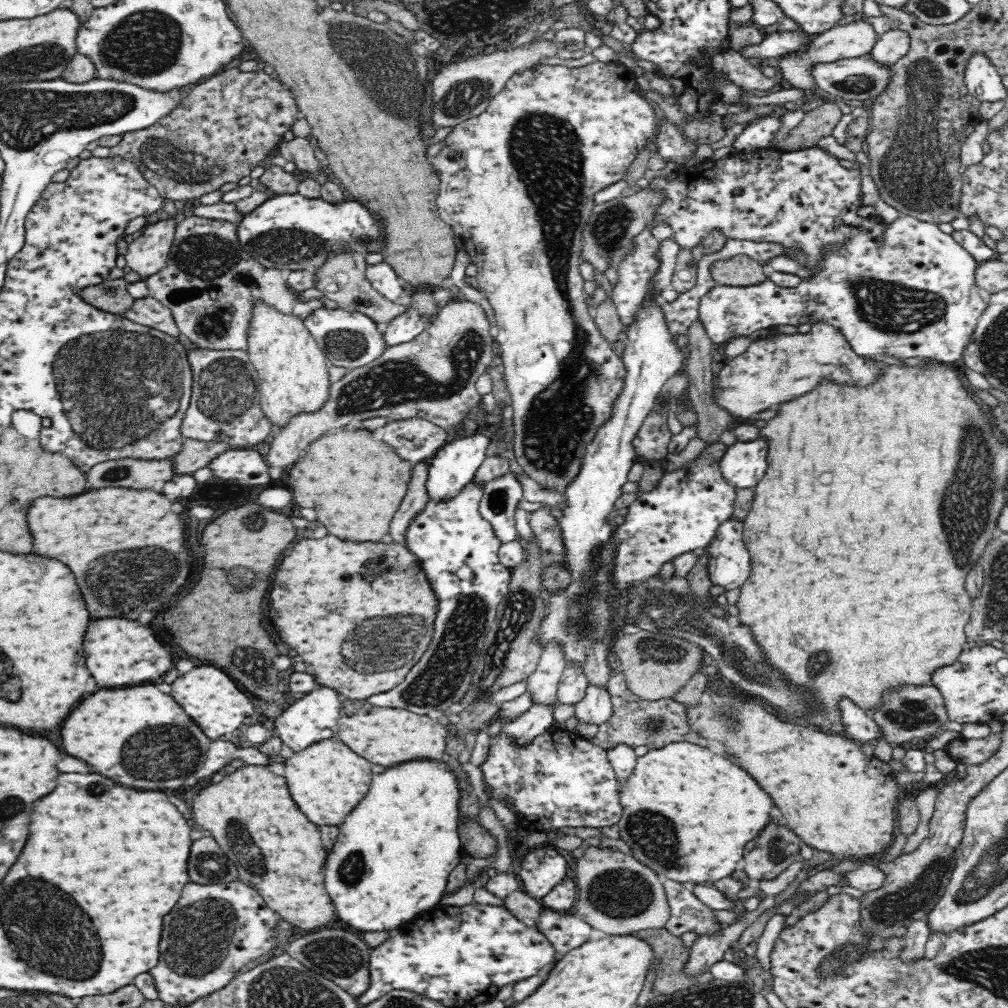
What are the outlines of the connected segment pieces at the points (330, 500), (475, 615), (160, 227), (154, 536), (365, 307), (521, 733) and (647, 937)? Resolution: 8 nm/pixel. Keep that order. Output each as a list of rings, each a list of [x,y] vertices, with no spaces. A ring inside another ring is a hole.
[[[336,429],[334,434],[320,436],[308,446],[308,452],[290,470],[290,478],[294,486],[294,500],[302,508],[314,508],[318,520],[328,528],[330,534],[354,542],[380,542],[384,534],[388,534],[388,524],[406,496],[411,472],[410,462],[402,460],[386,442],[374,440],[372,432],[367,429],[356,432]]]
[[[470,481],[456,496],[447,501],[438,502],[429,499],[424,510],[420,510],[410,522],[403,545],[408,547],[421,563],[427,574],[432,590],[436,593],[438,612],[434,625],[434,634],[430,646],[426,649],[420,662],[410,669],[407,677],[384,694],[375,694],[367,701],[374,706],[406,708],[416,714],[424,714],[438,719],[437,712],[445,713],[449,706],[460,702],[472,684],[472,674],[479,664],[481,648],[490,625],[496,620],[497,608],[501,600],[508,594],[511,569],[499,559],[501,540],[494,533],[494,526],[480,515],[479,504],[484,496],[484,484]]]
[[[179,211],[174,218],[147,224],[142,235],[136,237],[127,247],[125,253],[127,266],[134,272],[148,277],[162,270],[167,264],[176,227],[185,218]]]
[[[100,488],[90,492],[86,490],[72,498],[36,498],[28,508],[28,526],[34,538],[34,554],[50,556],[70,566],[70,570],[76,574],[92,620],[114,616],[136,620],[142,612],[152,612],[166,602],[172,602],[172,594],[176,594],[180,586],[188,582],[190,552],[184,544],[184,520],[180,514],[172,512],[172,502],[160,492],[159,488]]]
[[[344,251],[338,253],[337,256],[332,253],[327,261],[315,270],[315,280],[317,280],[315,287],[320,292],[324,292],[325,298],[334,300],[336,304],[339,304],[340,309],[351,313],[367,314],[377,325],[383,328],[387,322],[402,314],[406,310],[406,305],[398,305],[389,301],[372,288],[365,273],[368,265],[365,257],[360,253]]]
[[[550,702],[546,704],[534,703],[524,714],[517,719],[510,720],[503,726],[503,731],[515,740],[517,744],[526,744],[532,738],[540,736],[544,730],[552,725],[555,718],[555,710],[560,702]]]
[[[665,927],[645,929],[628,936],[639,938],[652,947],[653,958],[659,962],[655,966],[652,996],[672,996],[676,991],[688,990],[698,983],[707,983],[714,979],[709,969],[696,976],[685,972],[689,949],[681,937],[672,935]]]

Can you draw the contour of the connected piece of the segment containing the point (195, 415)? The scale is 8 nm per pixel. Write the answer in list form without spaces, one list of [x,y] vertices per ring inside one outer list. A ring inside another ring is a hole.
[[[195,349],[188,354],[188,360],[193,372],[193,391],[188,411],[185,412],[181,431],[186,439],[210,442],[212,440],[223,440],[232,448],[251,448],[266,443],[274,434],[273,424],[262,411],[259,401],[259,390],[256,369],[250,362],[250,357],[245,350],[208,350]]]

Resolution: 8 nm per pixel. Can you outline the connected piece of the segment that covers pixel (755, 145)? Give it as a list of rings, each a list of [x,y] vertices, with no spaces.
[[[781,112],[748,122],[748,127],[736,135],[732,148],[736,152],[768,148],[768,143],[780,128],[780,117]]]

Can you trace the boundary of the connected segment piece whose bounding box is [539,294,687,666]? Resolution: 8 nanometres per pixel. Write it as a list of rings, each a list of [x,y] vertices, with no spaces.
[[[648,294],[641,304],[639,313],[635,321],[627,328],[625,332],[625,347],[622,351],[624,368],[626,369],[625,382],[622,391],[618,394],[615,404],[612,408],[611,418],[596,430],[596,436],[592,438],[586,448],[584,456],[580,463],[580,470],[576,478],[563,489],[568,499],[567,507],[558,514],[560,520],[560,529],[562,530],[563,541],[565,544],[565,565],[571,572],[573,581],[565,591],[560,591],[555,595],[545,596],[545,605],[548,613],[541,620],[539,630],[539,641],[544,647],[548,640],[555,640],[563,646],[565,658],[574,660],[578,665],[585,664],[586,650],[596,642],[611,642],[613,637],[610,632],[610,590],[612,590],[612,562],[614,562],[614,550],[616,545],[612,543],[612,534],[615,532],[613,522],[605,520],[608,514],[614,509],[614,502],[622,494],[620,487],[628,482],[626,475],[634,463],[637,463],[638,457],[634,449],[634,440],[639,433],[642,424],[652,410],[659,402],[659,396],[662,386],[668,378],[683,371],[683,364],[686,361],[686,351],[680,351],[676,346],[676,340],[666,329],[664,315],[662,315],[661,298],[658,296],[656,301],[650,301]]]

